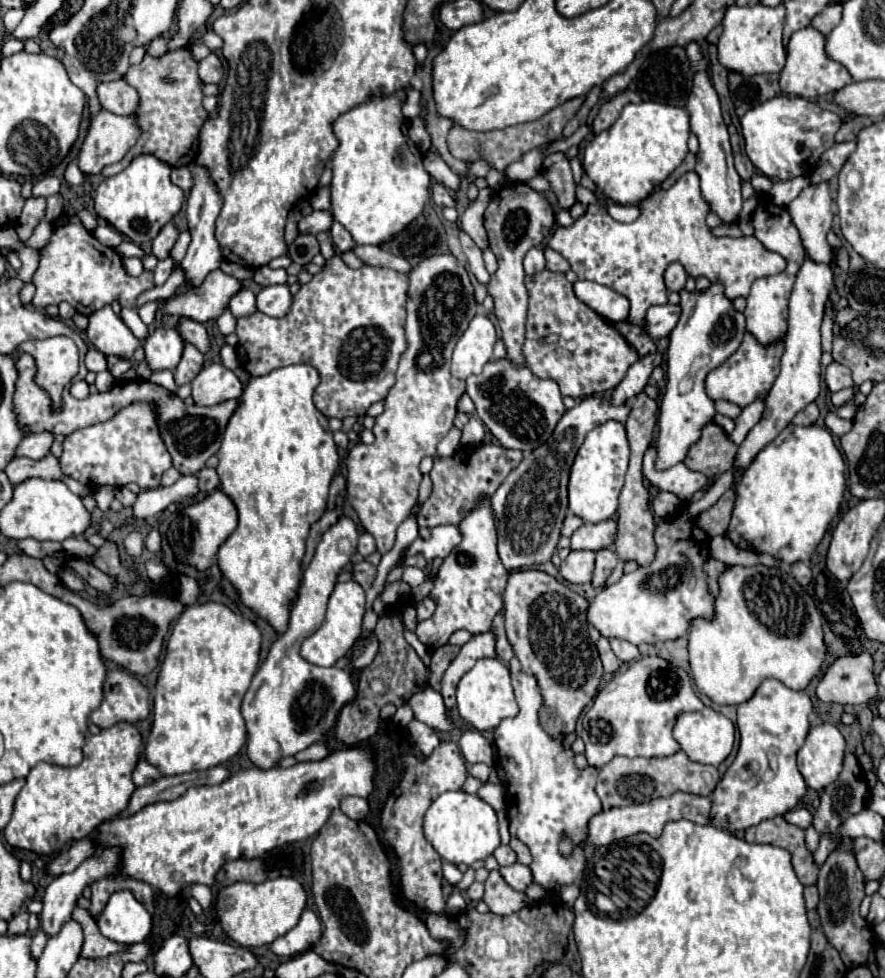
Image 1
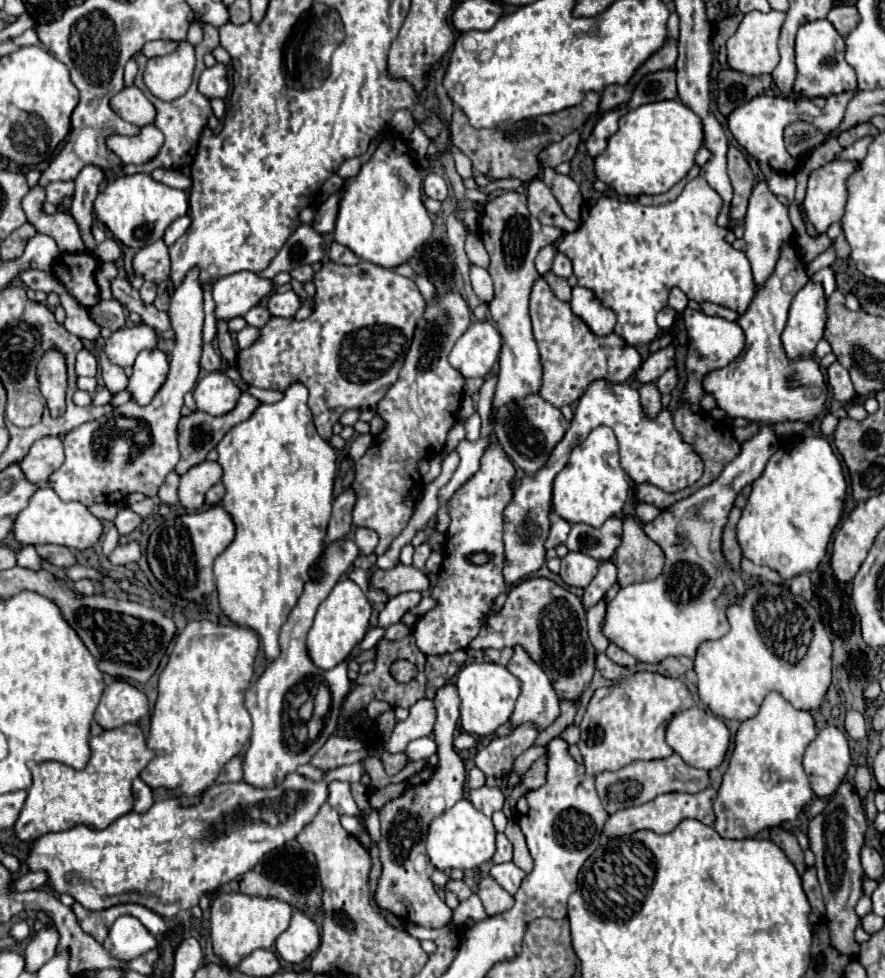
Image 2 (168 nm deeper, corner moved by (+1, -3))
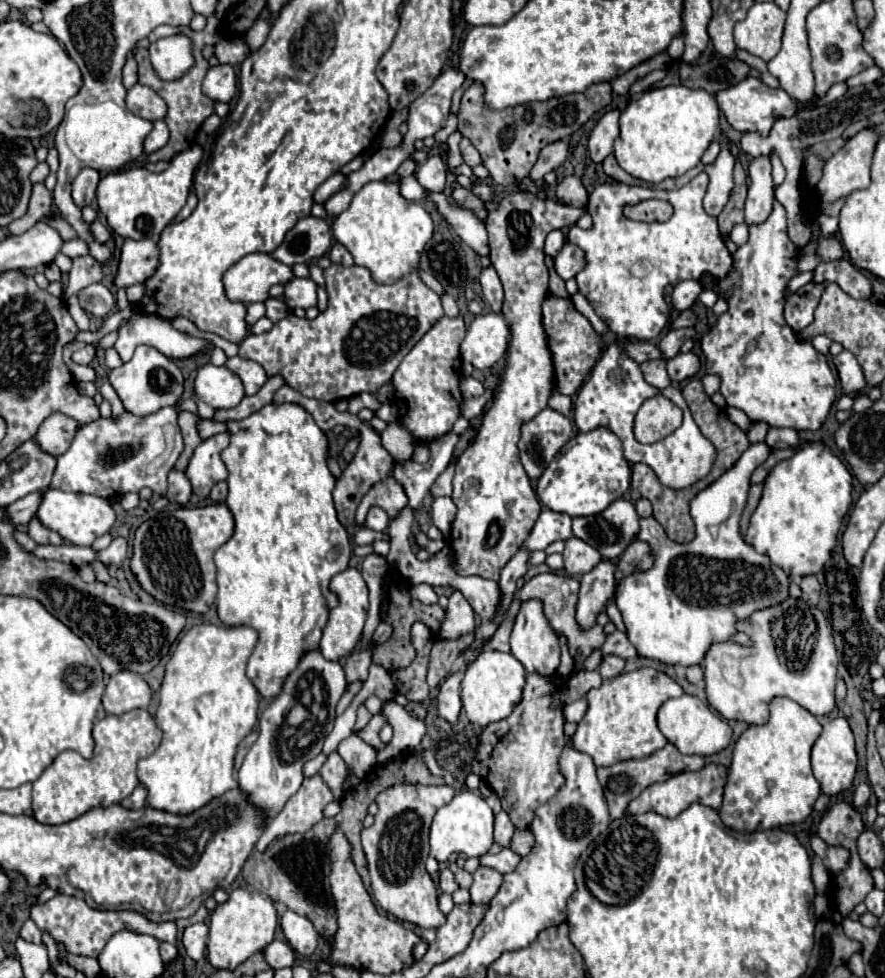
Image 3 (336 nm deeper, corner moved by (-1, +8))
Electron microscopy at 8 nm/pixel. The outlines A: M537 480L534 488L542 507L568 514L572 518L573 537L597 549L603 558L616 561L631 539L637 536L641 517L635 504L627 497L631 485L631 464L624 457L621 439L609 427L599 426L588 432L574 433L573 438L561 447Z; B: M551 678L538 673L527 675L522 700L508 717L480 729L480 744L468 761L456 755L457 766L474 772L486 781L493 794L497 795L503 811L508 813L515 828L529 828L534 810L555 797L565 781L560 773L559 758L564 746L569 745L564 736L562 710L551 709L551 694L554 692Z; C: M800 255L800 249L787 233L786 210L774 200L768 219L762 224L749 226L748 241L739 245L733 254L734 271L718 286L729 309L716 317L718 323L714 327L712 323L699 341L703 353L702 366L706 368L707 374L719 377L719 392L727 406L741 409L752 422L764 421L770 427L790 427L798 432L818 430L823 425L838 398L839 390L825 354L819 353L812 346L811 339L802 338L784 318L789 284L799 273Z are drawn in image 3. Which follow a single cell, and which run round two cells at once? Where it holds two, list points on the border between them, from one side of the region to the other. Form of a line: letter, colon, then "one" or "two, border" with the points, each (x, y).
A: two, border (626, 497), (617, 498), (600, 512), (585, 516), (574, 516), (572, 518)
B: one
C: one

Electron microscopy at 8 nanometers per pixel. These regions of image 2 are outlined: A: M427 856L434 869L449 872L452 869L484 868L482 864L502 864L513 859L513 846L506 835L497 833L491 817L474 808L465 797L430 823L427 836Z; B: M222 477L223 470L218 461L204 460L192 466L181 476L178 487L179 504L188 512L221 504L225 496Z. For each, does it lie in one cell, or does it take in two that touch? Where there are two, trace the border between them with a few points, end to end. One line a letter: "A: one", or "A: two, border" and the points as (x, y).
A: two, border (497, 833), (494, 837), (495, 851), (489, 861), (490, 863)
B: two, border (220, 482), (218, 481), (204, 495), (204, 504), (206, 506)

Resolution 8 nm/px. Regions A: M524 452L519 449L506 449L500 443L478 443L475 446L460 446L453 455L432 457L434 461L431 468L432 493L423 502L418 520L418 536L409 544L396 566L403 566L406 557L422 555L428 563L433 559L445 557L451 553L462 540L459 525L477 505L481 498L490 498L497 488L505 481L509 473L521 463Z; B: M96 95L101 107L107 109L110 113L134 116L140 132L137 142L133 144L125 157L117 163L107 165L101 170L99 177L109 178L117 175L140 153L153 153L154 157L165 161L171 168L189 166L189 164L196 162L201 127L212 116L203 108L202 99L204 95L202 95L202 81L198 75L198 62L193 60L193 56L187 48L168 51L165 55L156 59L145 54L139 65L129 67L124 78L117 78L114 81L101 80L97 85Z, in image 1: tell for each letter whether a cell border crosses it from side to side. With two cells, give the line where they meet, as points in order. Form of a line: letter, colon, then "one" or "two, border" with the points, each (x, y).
A: two, border (458, 526), (447, 523), (419, 528)
B: two, border (124, 78), (138, 95), (134, 115)

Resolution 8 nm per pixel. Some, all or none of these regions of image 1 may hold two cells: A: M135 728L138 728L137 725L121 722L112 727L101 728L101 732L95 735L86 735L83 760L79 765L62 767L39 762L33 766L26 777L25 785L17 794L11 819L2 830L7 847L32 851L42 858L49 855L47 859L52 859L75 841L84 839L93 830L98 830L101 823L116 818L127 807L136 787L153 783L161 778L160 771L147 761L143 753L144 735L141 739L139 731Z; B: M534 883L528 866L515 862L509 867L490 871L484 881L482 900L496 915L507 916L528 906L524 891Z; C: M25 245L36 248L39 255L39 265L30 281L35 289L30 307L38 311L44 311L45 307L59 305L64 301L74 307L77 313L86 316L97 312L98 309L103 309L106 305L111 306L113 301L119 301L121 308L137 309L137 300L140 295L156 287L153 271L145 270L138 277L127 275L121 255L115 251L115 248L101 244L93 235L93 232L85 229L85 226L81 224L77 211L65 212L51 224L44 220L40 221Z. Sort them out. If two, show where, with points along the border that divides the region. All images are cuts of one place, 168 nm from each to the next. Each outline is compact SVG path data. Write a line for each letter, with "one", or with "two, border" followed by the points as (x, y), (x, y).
A: two, border (143, 753), (138, 757), (131, 774), (133, 783), (136, 786)
B: two, border (499, 869), (498, 871), (502, 878), (512, 888), (523, 892)
C: two, border (51, 224), (48, 240), (37, 249)

